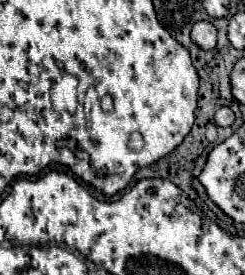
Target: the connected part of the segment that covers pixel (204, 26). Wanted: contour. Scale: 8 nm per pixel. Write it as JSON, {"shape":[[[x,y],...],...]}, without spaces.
{"shape":[[[198,21],[192,27],[192,41],[202,49],[216,47],[216,27],[210,21]]]}

